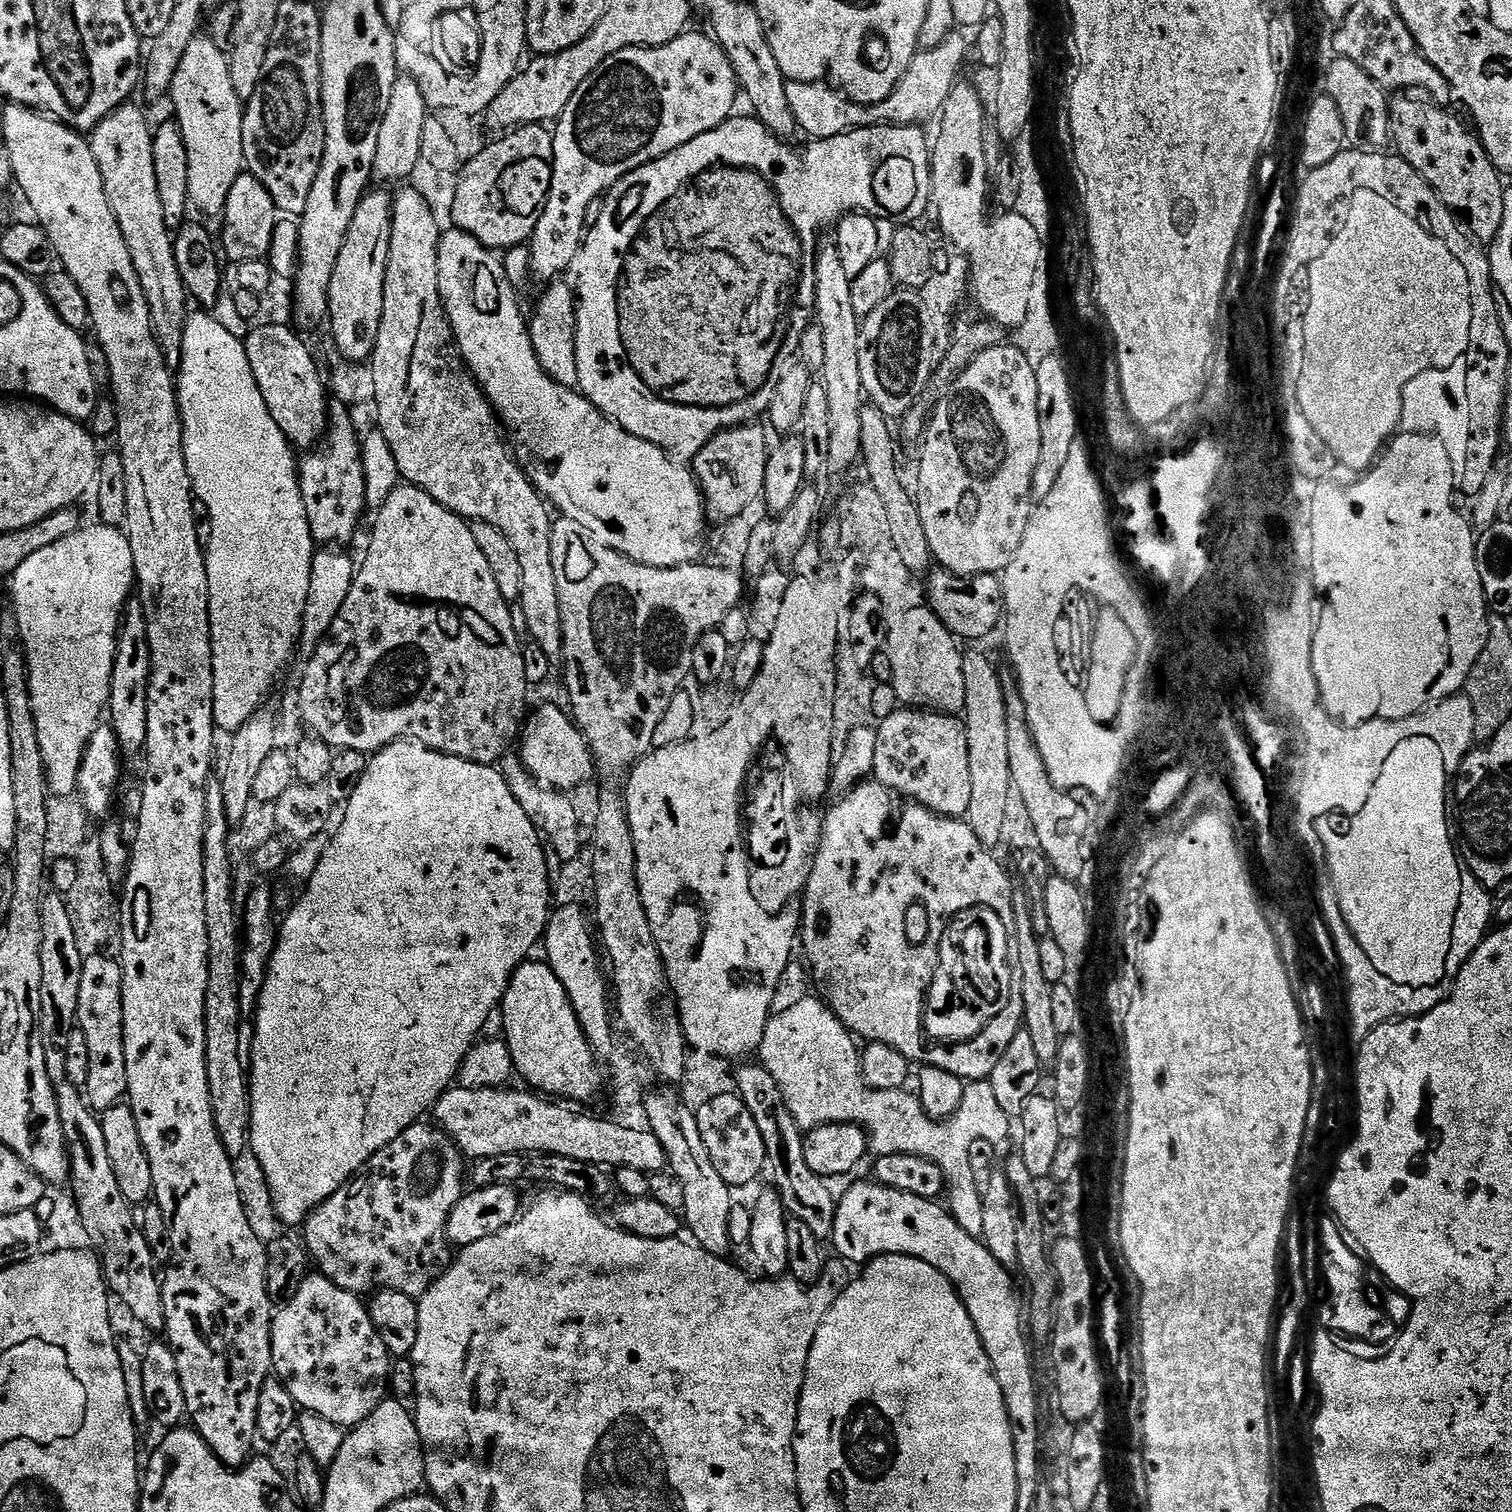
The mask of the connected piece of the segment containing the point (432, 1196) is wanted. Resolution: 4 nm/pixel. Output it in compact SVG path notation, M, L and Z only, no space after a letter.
M428 1122L411 1124L394 1142L378 1150L347 1184L304 1221L302 1240L308 1255L315 1267L316 1264L320 1267L319 1275L334 1282L334 1286L357 1294L384 1289L419 1298L452 1263L454 1252L448 1239L448 1219L466 1194L466 1157L447 1132L438 1130L435 1123L424 1123Z

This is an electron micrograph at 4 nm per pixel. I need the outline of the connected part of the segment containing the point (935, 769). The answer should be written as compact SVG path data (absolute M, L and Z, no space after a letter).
M904 706L879 721L875 731L877 742L871 773L875 783L940 816L967 817L970 810L970 742L966 742L966 726L959 715Z

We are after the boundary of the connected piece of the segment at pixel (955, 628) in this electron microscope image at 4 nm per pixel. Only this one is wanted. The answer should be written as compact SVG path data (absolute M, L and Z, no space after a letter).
M937 567L935 571L927 573L926 600L932 612L951 630L953 636L961 641L984 640L996 627L996 631L1001 627L1004 616L1002 584L995 575L965 578L954 575L947 568Z

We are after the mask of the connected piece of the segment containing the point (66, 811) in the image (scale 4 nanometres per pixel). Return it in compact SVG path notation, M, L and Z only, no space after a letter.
M52 798L48 801L48 829L46 842L49 857L72 859L77 866L77 882L67 894L68 909L74 922L74 936L78 938L78 950L86 956L101 951L111 936L114 936L114 896L108 885L110 873L104 864L100 838L92 834L93 817L84 809L78 798Z

